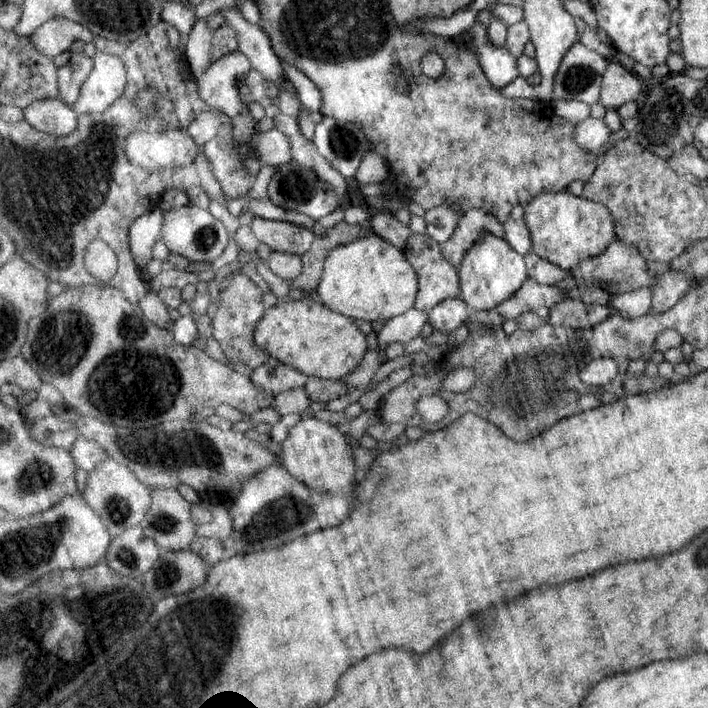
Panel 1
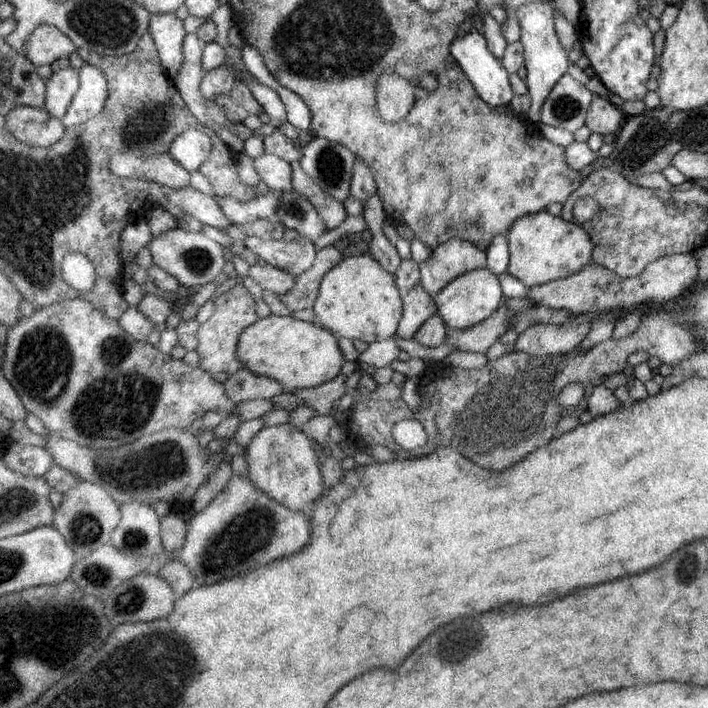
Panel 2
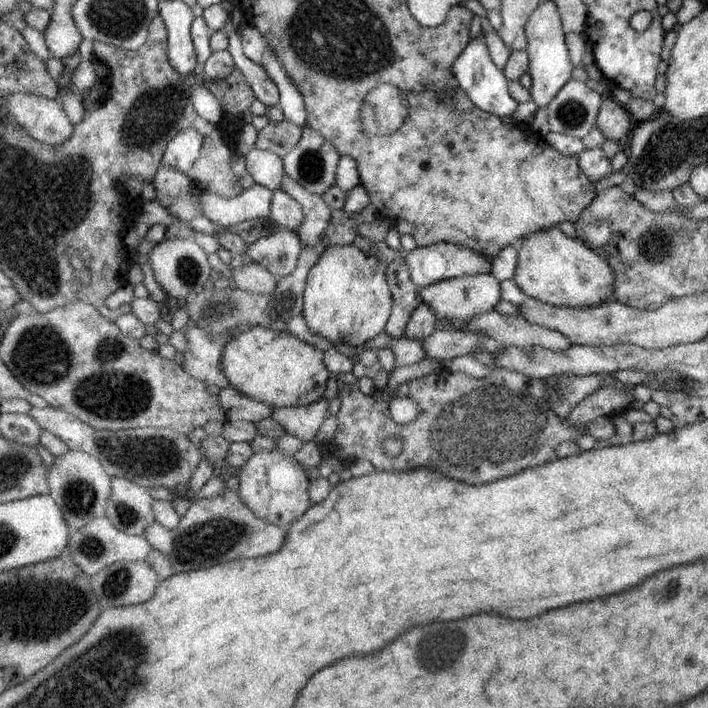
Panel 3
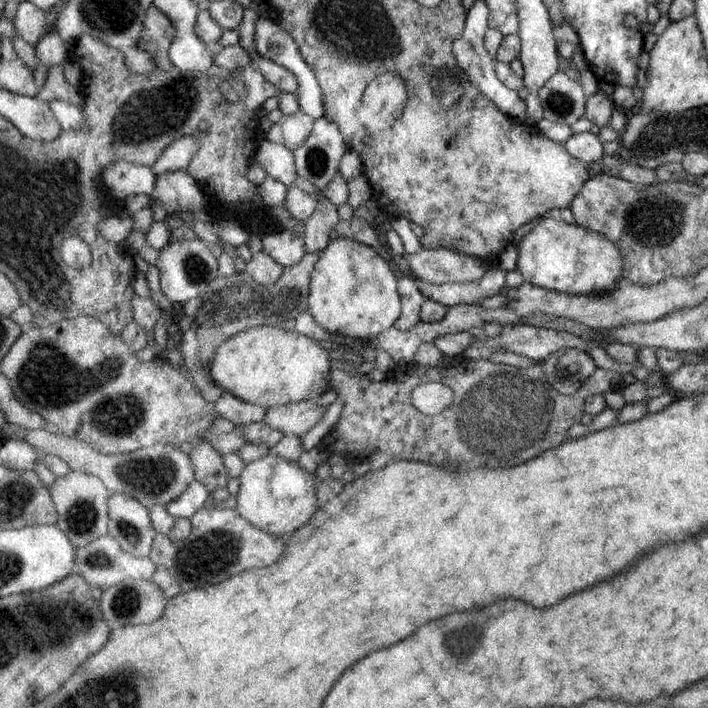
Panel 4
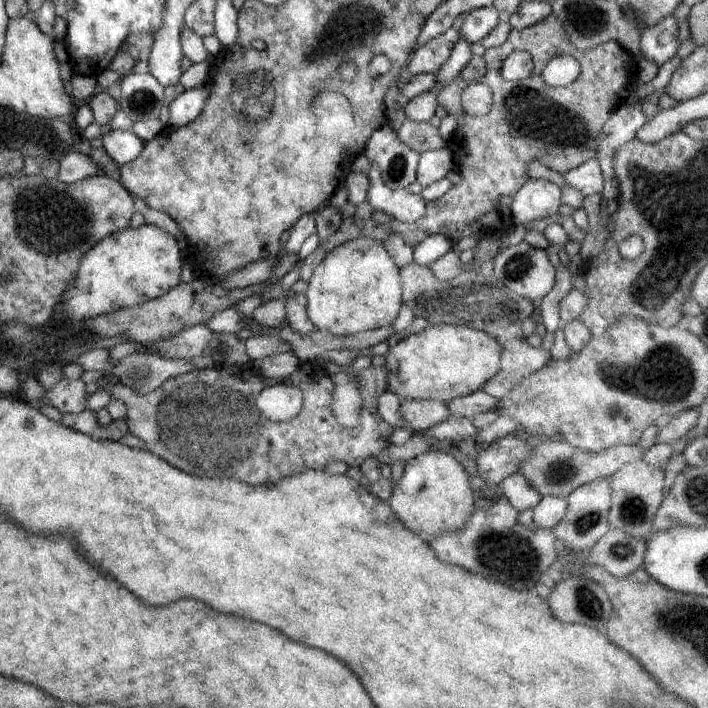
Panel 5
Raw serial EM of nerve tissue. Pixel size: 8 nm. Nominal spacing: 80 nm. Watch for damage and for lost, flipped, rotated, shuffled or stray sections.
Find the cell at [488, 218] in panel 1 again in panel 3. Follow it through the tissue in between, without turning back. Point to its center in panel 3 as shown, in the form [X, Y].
[443, 261]

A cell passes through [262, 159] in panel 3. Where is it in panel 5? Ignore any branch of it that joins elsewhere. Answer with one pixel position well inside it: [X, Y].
[434, 165]

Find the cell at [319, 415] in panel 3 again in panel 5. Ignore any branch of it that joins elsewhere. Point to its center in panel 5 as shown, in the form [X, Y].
[422, 415]

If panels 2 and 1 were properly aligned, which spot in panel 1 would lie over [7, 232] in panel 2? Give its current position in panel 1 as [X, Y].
[31, 223]

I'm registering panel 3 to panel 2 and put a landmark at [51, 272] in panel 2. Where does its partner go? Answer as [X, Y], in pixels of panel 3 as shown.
[54, 276]

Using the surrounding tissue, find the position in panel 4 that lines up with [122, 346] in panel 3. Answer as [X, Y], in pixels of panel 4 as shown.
[127, 355]

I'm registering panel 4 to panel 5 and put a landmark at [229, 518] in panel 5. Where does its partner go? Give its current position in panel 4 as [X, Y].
[481, 512]

